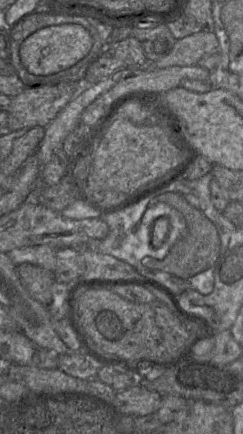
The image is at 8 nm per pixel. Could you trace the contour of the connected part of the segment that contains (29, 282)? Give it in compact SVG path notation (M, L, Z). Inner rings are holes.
M29 263L18 265L17 272L30 295L48 306L52 300L52 286L56 281L55 272Z

